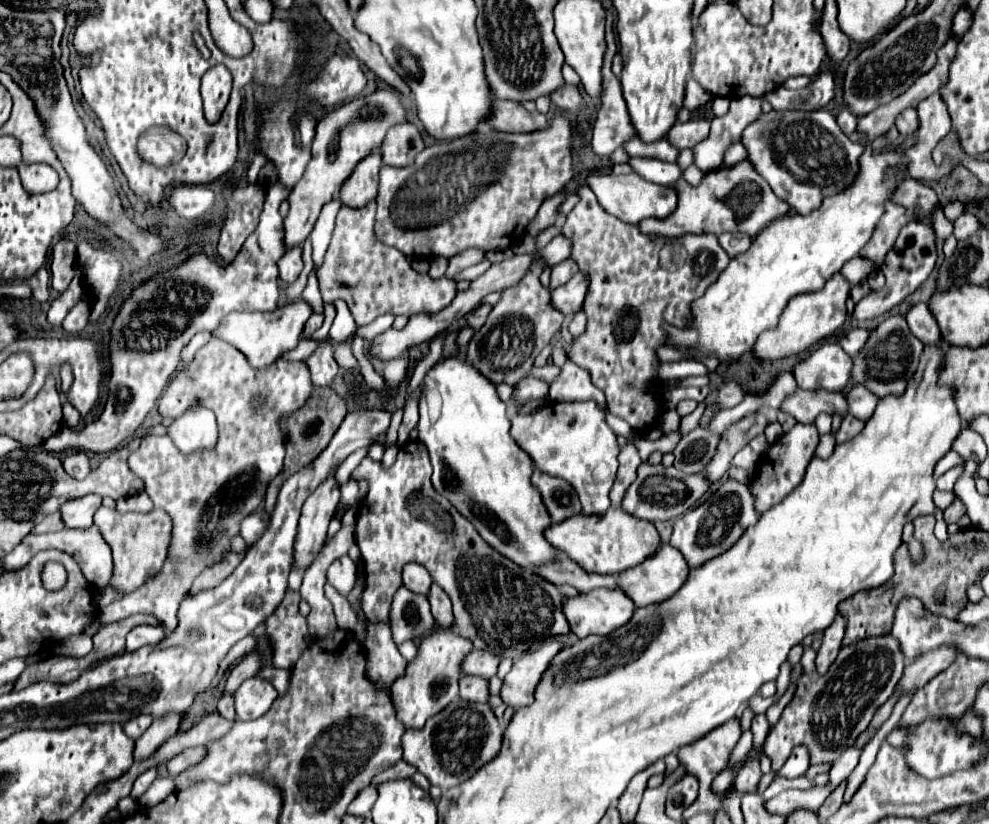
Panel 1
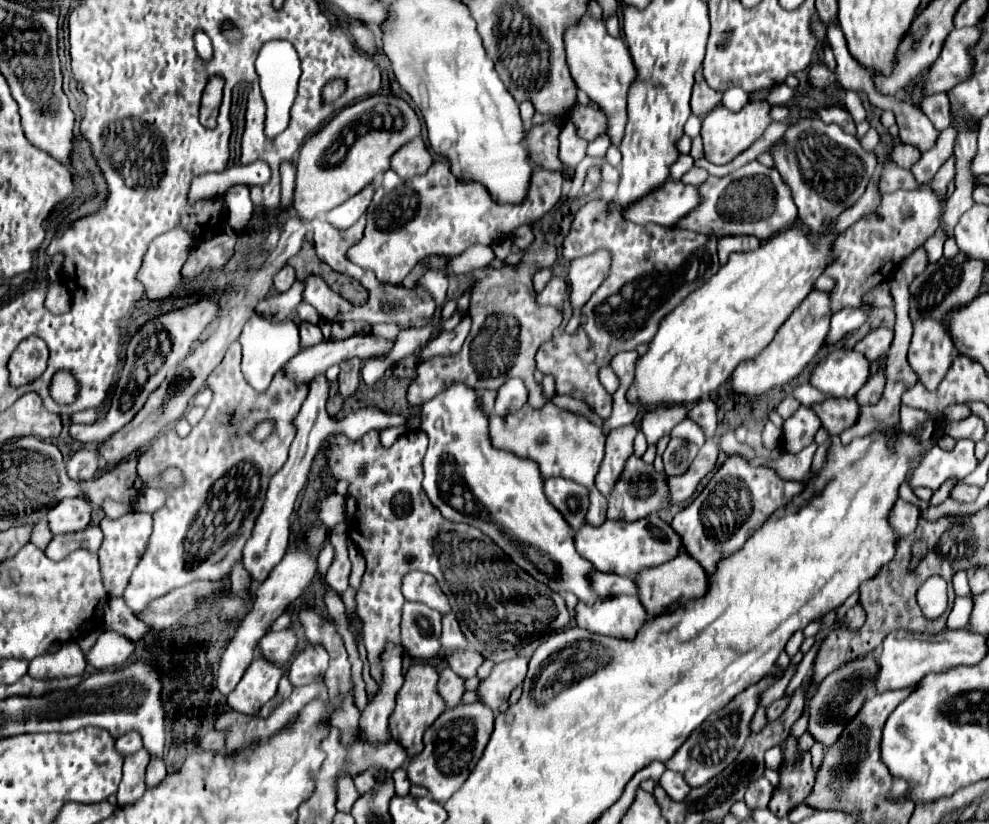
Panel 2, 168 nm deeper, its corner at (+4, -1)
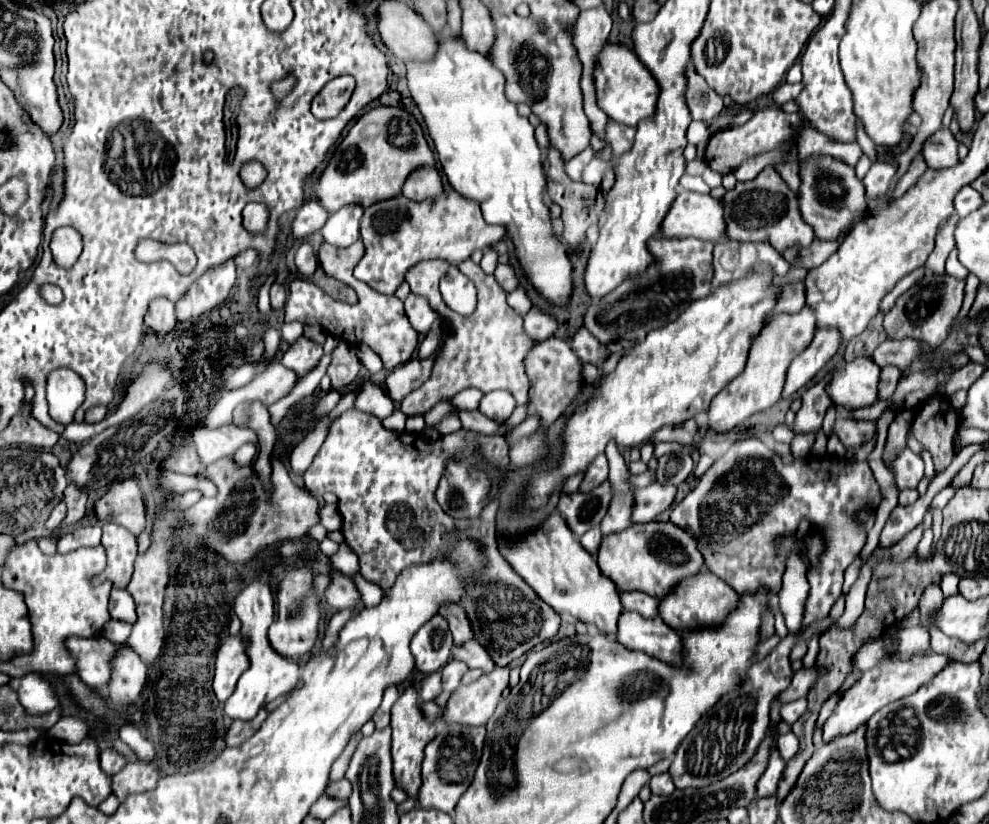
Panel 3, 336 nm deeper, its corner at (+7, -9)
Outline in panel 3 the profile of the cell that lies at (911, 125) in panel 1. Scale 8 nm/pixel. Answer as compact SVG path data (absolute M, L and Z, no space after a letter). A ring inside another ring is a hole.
M937 130L933 136L929 136L929 140L923 142L921 154L927 162L929 168L935 170L943 170L943 168L951 168L959 162L957 158L957 140L953 138L953 134L949 130Z

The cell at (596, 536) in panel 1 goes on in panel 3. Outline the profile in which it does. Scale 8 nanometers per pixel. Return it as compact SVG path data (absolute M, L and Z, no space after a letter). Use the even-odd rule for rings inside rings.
M671 522L631 524L627 530L607 534L597 552L601 572L613 580L617 590L639 590L655 598L663 598L673 584L703 570L703 556L695 540Z

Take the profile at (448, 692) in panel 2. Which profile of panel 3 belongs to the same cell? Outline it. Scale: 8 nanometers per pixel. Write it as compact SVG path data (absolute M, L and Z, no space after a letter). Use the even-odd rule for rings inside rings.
M441 672L437 674L429 674L423 682L421 682L421 700L429 702L429 700L435 700L439 694L441 694ZM423 686L425 686L425 692L423 692Z

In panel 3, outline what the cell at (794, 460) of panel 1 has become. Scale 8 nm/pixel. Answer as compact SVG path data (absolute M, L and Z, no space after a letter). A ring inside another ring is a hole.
M827 374L823 382L819 382L817 386L809 388L803 394L803 404L795 414L795 426L793 426L795 434L817 434L821 430L825 410L833 404L825 392L825 386L829 384L829 380L831 380L831 374Z

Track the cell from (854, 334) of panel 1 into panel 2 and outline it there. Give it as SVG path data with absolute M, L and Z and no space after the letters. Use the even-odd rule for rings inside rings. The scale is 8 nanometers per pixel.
M876 328L876 330L872 330L864 340L860 340L860 342L856 344L856 350L858 350L860 354L864 354L870 362L876 362L876 360L880 360L884 354L888 354L892 340L894 340L894 330Z

